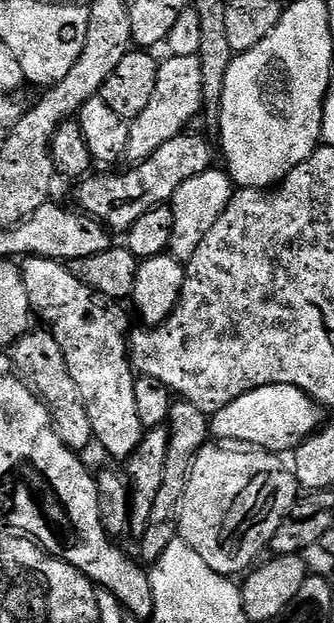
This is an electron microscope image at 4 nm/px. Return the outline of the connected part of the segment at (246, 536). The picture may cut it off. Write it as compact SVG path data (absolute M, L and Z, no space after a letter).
M208 444L195 457L186 484L185 500L182 501L178 539L195 549L212 570L230 577L237 576L241 571L244 573L256 563L255 558L270 545L271 538L287 518L292 504L298 501L301 487L294 473L285 468L276 453L260 450L233 452L230 447L220 447Z

